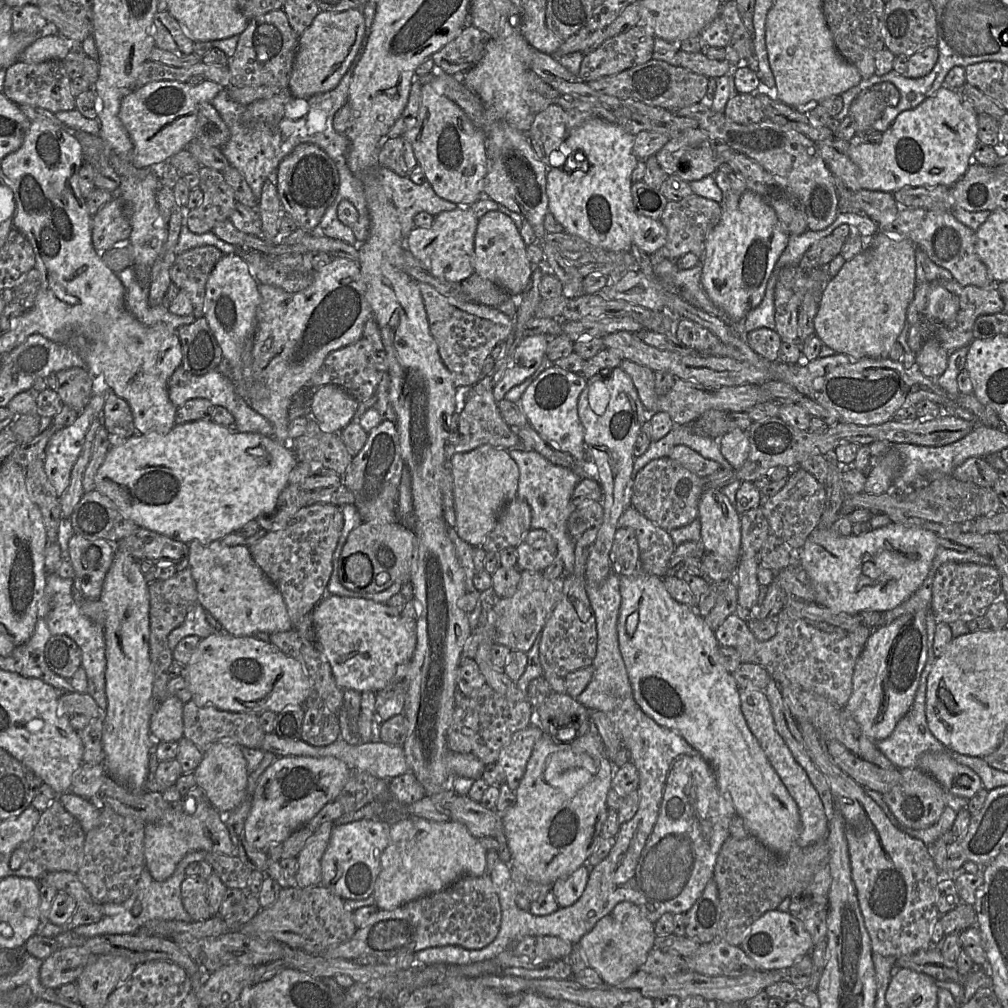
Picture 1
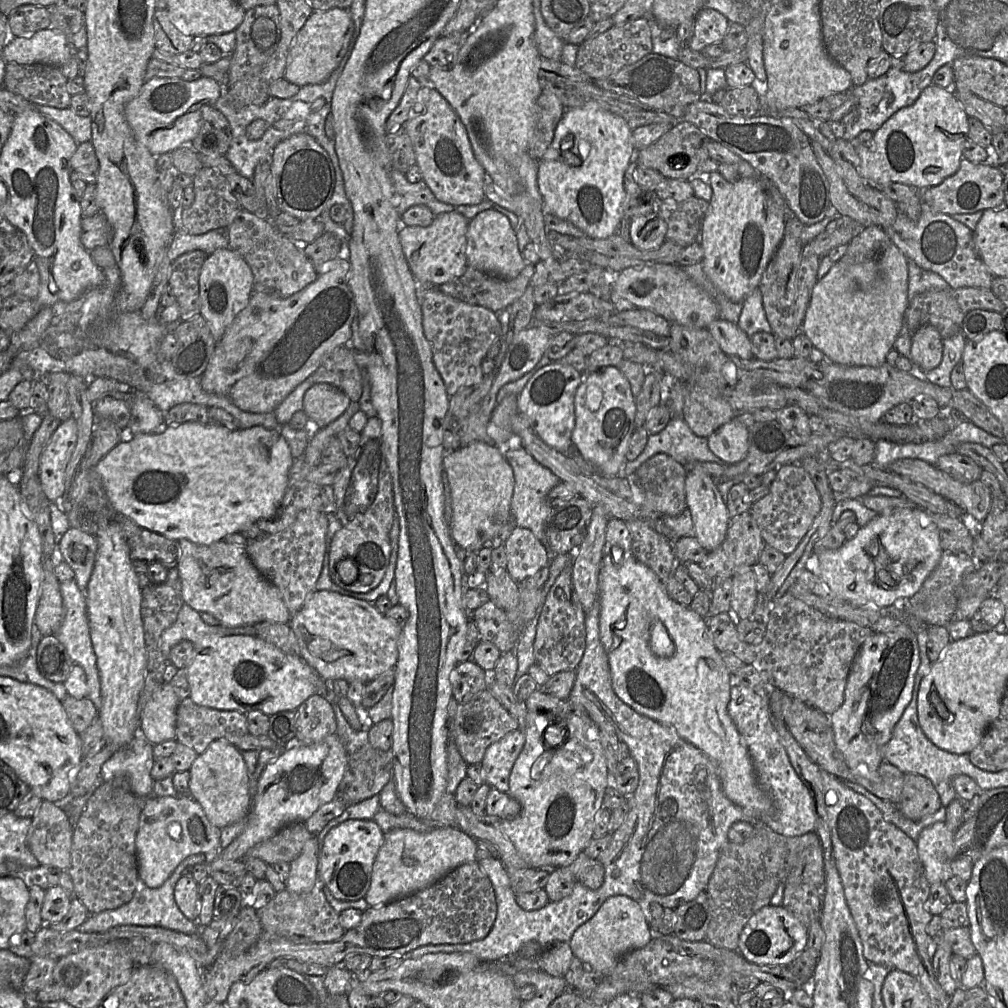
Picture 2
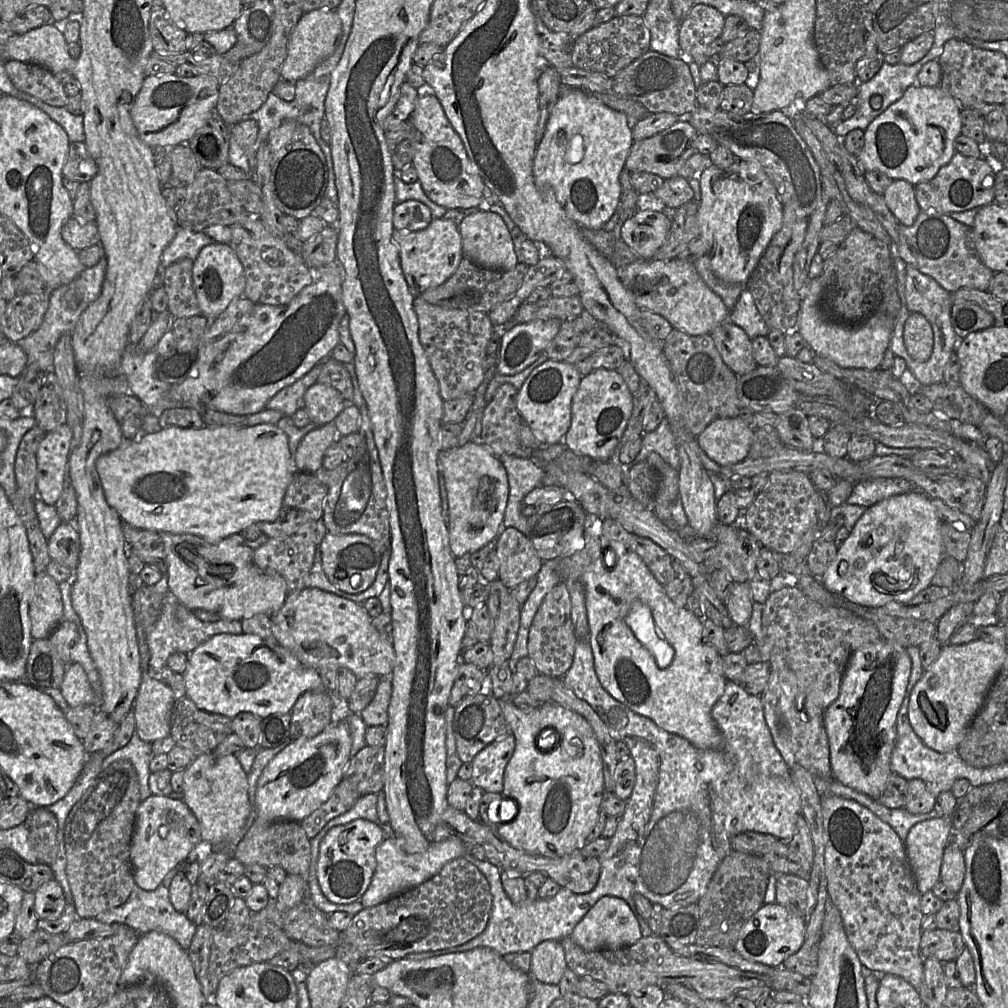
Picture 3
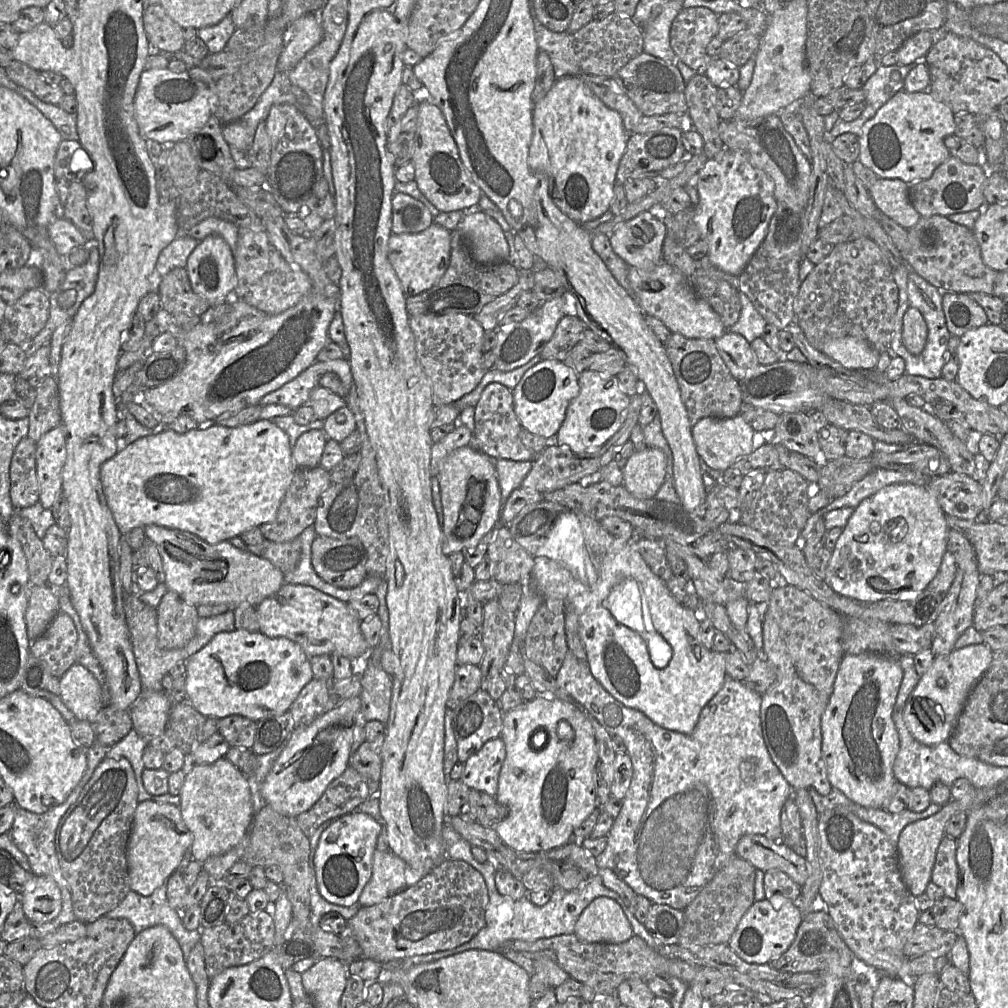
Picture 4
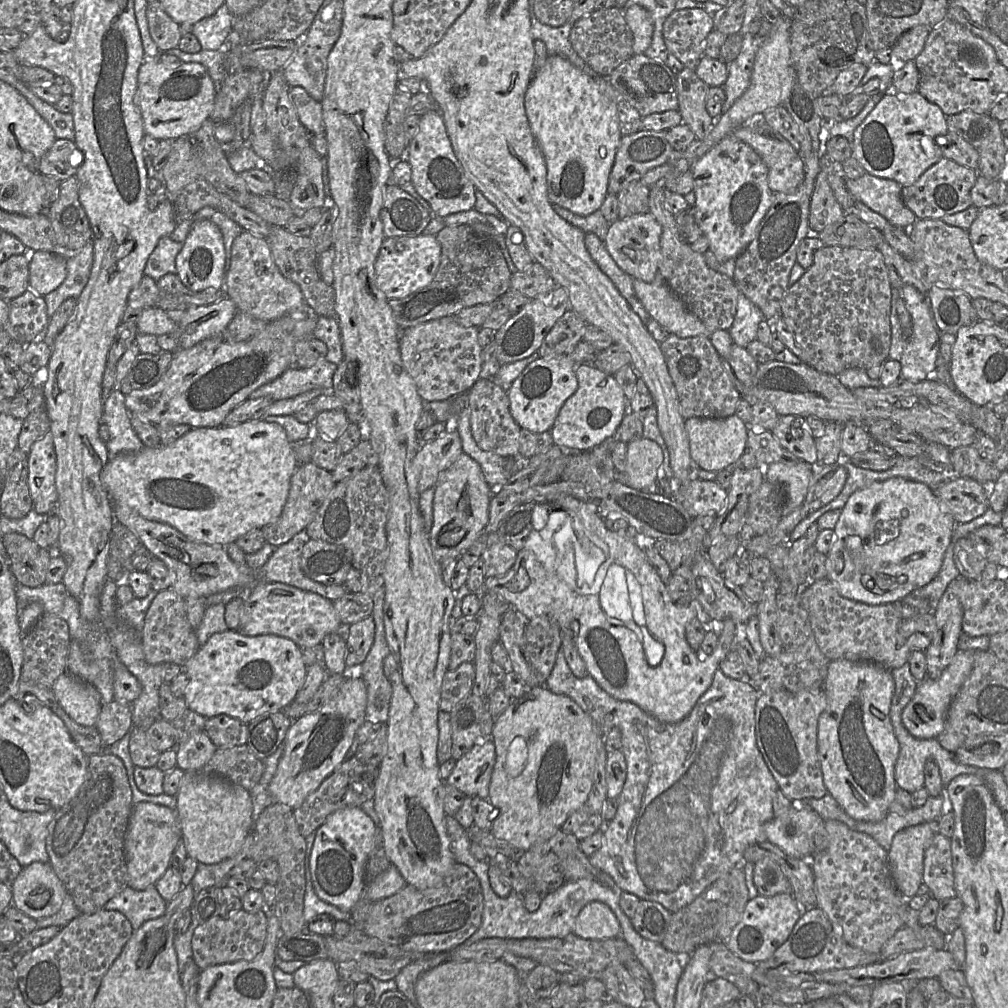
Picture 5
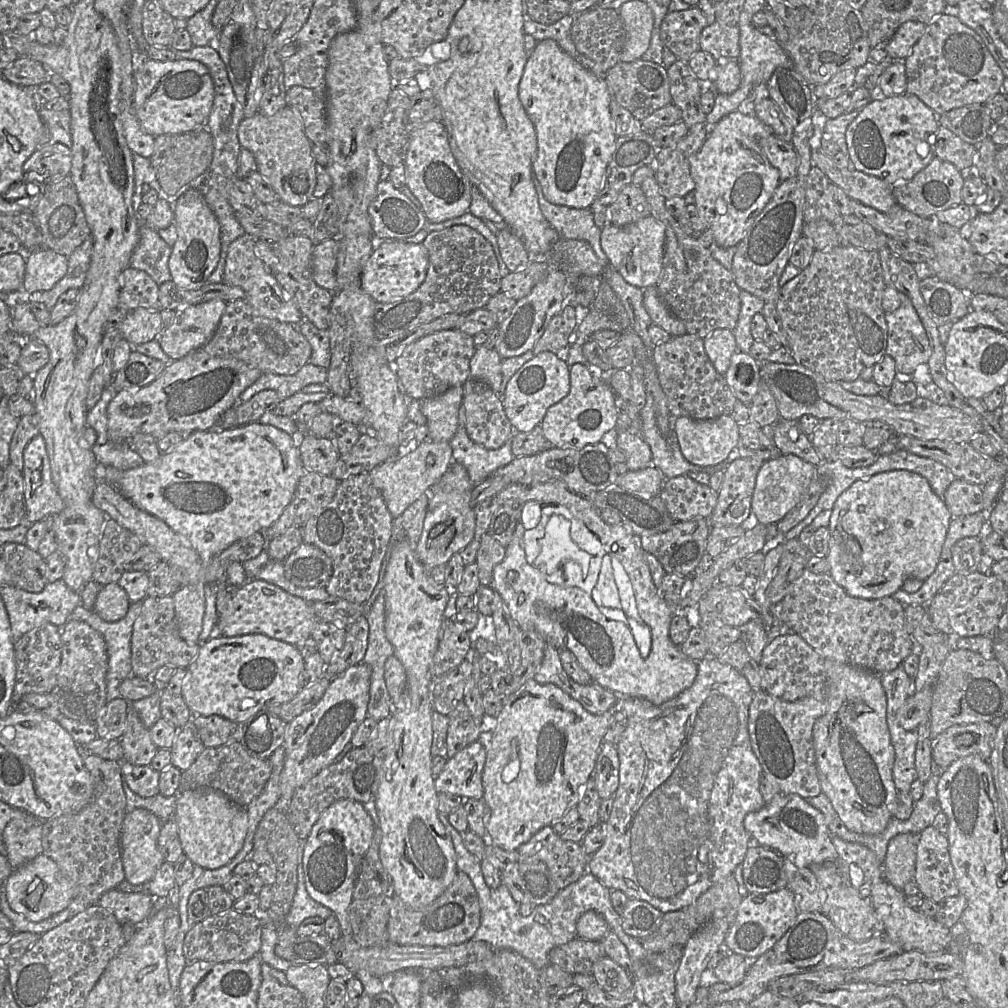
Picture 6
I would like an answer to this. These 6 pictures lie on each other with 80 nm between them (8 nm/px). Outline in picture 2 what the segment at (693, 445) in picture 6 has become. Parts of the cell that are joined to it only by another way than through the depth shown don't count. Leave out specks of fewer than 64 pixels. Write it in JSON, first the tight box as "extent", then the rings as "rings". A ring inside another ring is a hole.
{"extent":[707,420,749,465],"rings":[[[731,420],[709,436],[707,442],[717,457],[729,465],[734,465],[747,456],[749,429],[737,420]]]}

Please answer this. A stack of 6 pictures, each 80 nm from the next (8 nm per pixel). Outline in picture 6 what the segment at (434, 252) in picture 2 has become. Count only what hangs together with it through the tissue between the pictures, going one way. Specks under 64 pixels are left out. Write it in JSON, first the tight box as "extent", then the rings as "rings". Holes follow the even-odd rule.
{"extent":[361,240,429,303],"rings":[[[405,240],[381,241],[382,243],[375,247],[364,264],[361,274],[361,287],[377,303],[392,303],[415,292],[424,282],[429,265],[428,251],[423,243],[414,244]]]}

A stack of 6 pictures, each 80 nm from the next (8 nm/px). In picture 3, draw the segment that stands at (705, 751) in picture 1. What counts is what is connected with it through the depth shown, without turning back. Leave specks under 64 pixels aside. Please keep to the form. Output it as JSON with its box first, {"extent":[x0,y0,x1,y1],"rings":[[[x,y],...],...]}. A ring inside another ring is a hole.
{"extent":[579,519,728,750],"rings":[[[614,519],[598,520],[601,532],[601,554],[592,562],[579,580],[585,590],[588,618],[588,641],[594,657],[596,675],[603,688],[632,711],[651,719],[658,727],[688,740],[702,750],[719,749],[722,736],[711,716],[711,710],[722,696],[728,681],[724,675],[722,656],[703,641],[703,622],[686,607],[677,606],[666,594],[664,586],[651,573],[644,561],[629,550],[632,533]],[[635,602],[648,606],[656,627],[656,635],[667,641],[674,656],[666,668],[659,668],[646,646],[635,636],[625,618]]]}

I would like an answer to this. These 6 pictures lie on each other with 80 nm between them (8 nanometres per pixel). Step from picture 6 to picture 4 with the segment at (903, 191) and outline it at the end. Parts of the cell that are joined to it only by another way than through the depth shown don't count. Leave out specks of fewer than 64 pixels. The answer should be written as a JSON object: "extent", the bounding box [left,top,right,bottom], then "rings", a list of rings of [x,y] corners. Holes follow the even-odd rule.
{"extent":[909,156,987,217],"rings":[[[950,156],[940,164],[932,176],[909,186],[909,198],[913,207],[922,217],[933,215],[950,216],[968,212],[985,205],[983,184],[987,174],[980,165],[966,164]]]}

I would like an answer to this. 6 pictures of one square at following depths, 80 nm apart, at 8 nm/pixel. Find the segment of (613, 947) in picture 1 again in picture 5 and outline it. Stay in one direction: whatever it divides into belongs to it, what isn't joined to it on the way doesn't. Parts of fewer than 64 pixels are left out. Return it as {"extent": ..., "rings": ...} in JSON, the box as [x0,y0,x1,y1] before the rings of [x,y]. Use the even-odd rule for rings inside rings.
{"extent":[574,901,621,940],"rings":[[[600,901],[588,903],[576,918],[574,934],[586,940],[620,937],[621,927],[611,908]]]}

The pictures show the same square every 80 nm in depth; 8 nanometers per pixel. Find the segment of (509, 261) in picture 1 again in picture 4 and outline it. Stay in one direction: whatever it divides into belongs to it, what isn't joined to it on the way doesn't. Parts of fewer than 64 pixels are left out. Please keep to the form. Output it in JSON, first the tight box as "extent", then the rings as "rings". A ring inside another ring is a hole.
{"extent":[457,212,509,264],"rings":[[[484,212],[465,216],[457,230],[469,245],[473,258],[482,264],[507,261],[509,246],[500,225]]]}

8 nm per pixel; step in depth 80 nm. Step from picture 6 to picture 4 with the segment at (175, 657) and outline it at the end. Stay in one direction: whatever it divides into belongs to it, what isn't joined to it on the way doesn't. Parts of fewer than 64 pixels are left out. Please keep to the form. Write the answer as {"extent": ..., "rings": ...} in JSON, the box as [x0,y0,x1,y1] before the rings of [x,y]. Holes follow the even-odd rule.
{"extent":[156,590,197,650],"rings":[[[168,590],[156,607],[158,646],[165,650],[185,647],[196,632],[197,606]]]}

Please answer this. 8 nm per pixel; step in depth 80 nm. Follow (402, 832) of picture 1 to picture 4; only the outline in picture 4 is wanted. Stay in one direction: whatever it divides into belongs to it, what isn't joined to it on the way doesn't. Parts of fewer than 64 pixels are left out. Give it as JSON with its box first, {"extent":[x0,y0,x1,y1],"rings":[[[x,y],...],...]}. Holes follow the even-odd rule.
{"extent":[360,850,436,906],"rings":[[[390,850],[374,852],[372,875],[360,897],[360,906],[378,904],[420,881],[436,865],[412,868]]]}

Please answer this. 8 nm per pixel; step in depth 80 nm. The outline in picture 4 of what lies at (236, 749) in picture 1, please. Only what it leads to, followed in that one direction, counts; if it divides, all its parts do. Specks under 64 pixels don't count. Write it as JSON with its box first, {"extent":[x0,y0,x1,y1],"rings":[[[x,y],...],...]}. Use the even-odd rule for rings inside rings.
{"extent":[179,757,253,863],"rings":[[[225,757],[211,764],[187,766],[184,770],[179,808],[192,835],[192,858],[203,863],[238,846],[246,837],[253,819],[248,778]]]}

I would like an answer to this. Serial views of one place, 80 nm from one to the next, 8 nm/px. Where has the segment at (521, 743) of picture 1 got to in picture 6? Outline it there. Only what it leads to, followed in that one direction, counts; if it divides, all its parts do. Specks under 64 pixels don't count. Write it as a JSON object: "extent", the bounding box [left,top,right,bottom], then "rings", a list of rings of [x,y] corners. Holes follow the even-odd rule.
{"extent":[435,741,486,800],"rings":[[[477,741],[449,758],[442,772],[435,778],[438,794],[450,793],[463,799],[482,800],[482,773],[486,756],[486,748]]]}

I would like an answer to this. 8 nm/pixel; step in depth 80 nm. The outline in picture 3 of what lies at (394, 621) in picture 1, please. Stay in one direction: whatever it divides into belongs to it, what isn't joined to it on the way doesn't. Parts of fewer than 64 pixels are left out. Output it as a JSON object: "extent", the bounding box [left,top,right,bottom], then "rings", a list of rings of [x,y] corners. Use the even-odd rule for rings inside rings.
{"extent":[270,587,395,678],"rings":[[[305,587],[302,590],[294,591],[289,593],[286,597],[286,600],[283,606],[274,614],[270,615],[272,632],[274,634],[277,642],[292,652],[304,665],[311,666],[314,669],[319,670],[320,668],[347,668],[351,670],[357,677],[363,678],[366,676],[387,676],[393,672],[393,668],[395,665],[395,654],[392,644],[392,631],[391,631],[391,641],[389,637],[387,637],[387,633],[380,633],[373,625],[372,625],[372,617],[367,613],[365,608],[361,603],[354,602],[352,600],[337,596],[333,593],[326,592],[319,588],[309,588]]]}

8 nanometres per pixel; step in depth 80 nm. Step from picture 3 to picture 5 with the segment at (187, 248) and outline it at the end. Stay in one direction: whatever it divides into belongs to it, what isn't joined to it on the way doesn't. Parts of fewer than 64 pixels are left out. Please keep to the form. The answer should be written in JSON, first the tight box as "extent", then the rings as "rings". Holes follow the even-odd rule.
{"extent":[145,236,183,282],"rings":[[[169,236],[162,237],[150,254],[145,265],[145,275],[158,282],[168,273],[176,273],[175,260],[183,243],[172,240]]]}

